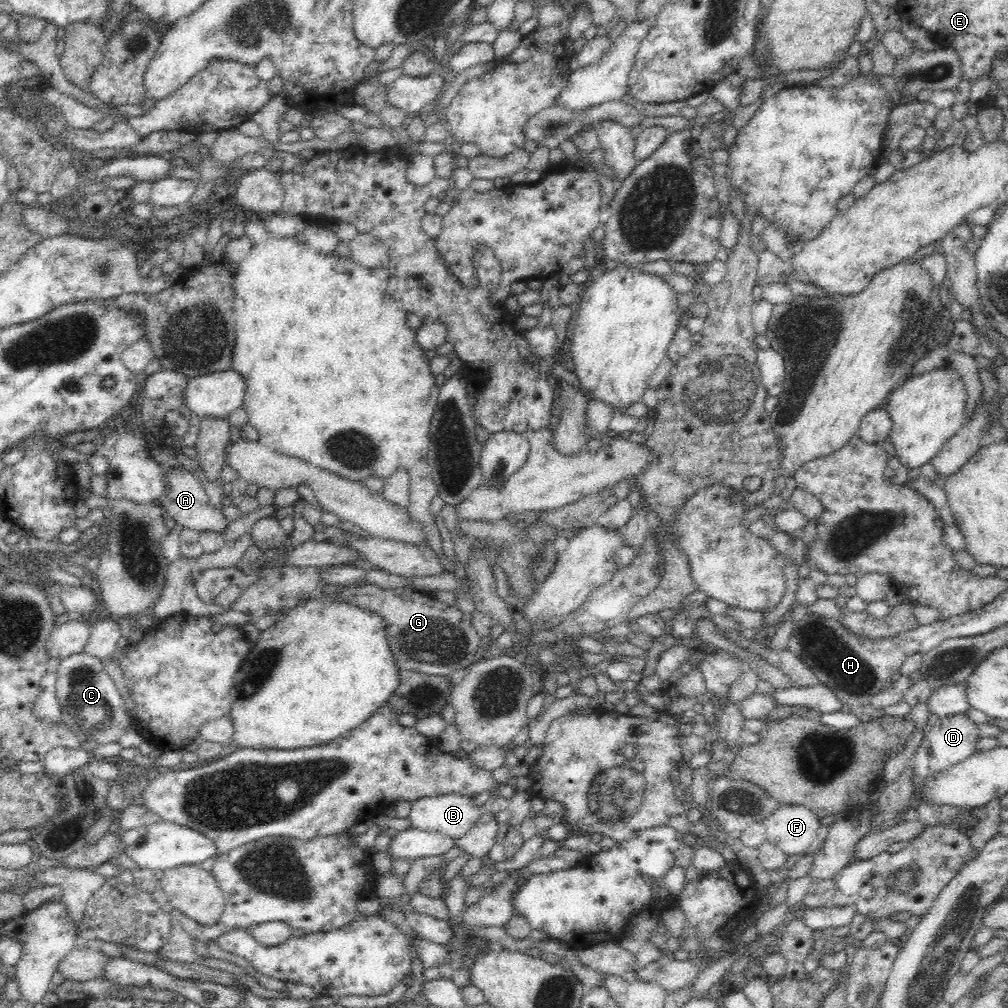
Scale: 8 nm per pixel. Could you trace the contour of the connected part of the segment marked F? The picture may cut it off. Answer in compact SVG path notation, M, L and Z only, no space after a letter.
M780 805L763 821L767 842L793 859L816 848L819 817L804 805Z

